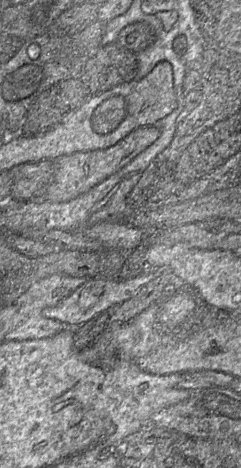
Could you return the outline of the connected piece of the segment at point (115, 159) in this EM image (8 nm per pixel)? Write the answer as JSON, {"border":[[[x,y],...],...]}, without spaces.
{"border":[[[155,125],[139,127],[109,148],[73,153],[53,160],[53,177],[43,200],[67,202],[89,191],[123,168],[139,153],[155,142],[159,135],[160,131]]]}

